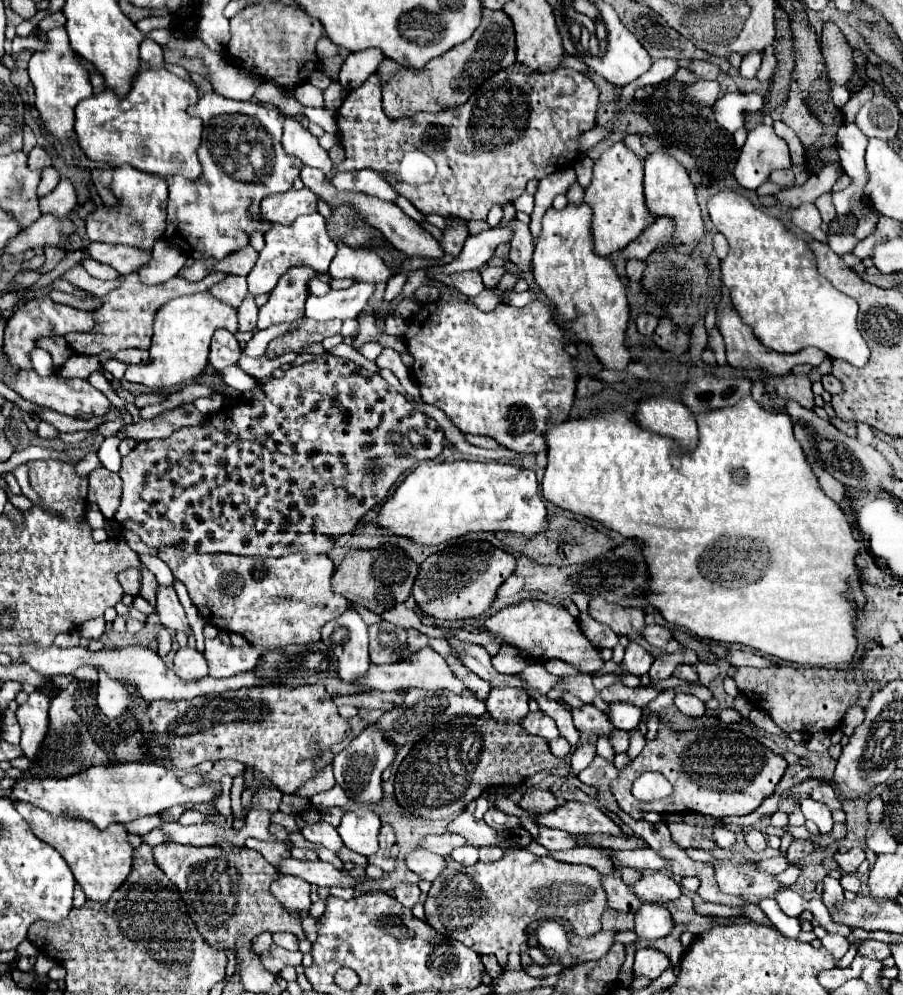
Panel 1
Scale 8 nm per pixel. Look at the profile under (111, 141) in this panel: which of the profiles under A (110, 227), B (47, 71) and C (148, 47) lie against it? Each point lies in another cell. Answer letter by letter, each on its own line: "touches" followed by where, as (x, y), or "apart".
A: touches (139, 169)
B: touches (74, 113)
C: touches (153, 67)

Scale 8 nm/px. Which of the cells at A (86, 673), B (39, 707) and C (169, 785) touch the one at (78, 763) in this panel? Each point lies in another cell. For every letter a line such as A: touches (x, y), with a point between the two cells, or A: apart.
A: touches (85, 680)
B: touches (46, 731)
C: touches (86, 769)

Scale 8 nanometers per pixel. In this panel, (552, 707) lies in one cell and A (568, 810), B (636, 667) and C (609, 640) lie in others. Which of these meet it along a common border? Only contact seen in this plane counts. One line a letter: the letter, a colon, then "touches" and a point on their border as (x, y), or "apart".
A: apart
B: apart
C: apart

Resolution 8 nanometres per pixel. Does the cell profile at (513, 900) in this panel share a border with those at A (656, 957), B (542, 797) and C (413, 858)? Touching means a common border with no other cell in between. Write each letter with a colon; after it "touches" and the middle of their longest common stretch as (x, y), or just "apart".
A: apart
B: apart
C: touches (439, 876)

